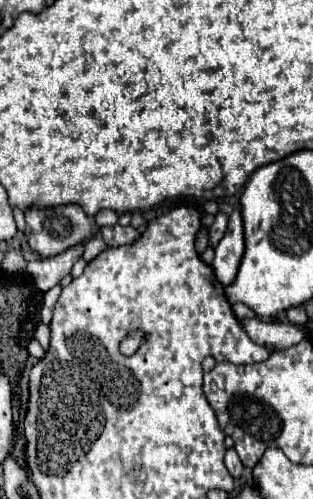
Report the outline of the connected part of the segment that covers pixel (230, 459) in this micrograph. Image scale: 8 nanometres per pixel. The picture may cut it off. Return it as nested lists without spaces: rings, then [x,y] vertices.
[[[227,449],[227,453],[225,453],[225,465],[227,465],[229,473],[231,473],[235,479],[241,477],[241,473],[243,473],[243,465],[241,465],[239,455],[237,455],[235,449]]]

